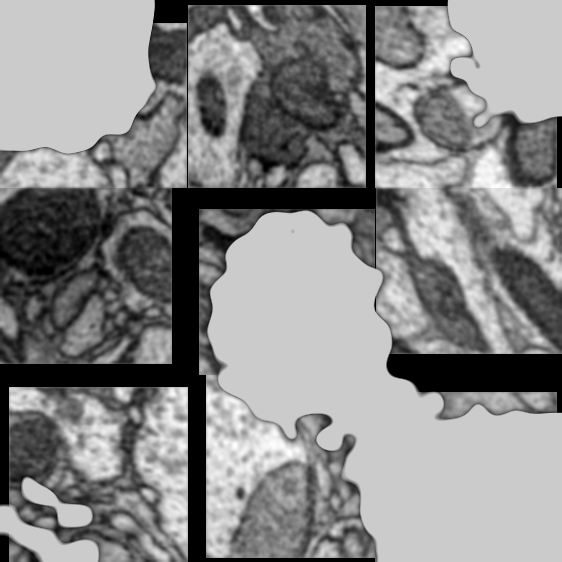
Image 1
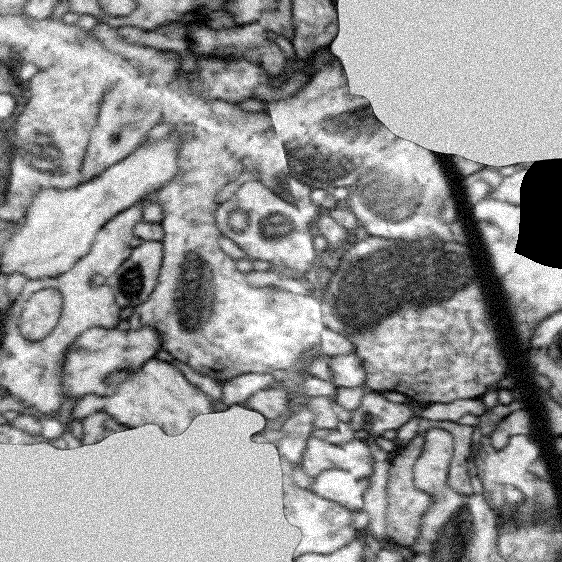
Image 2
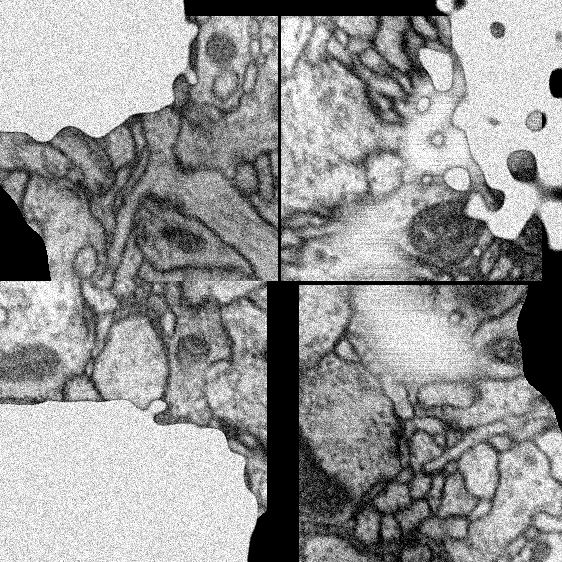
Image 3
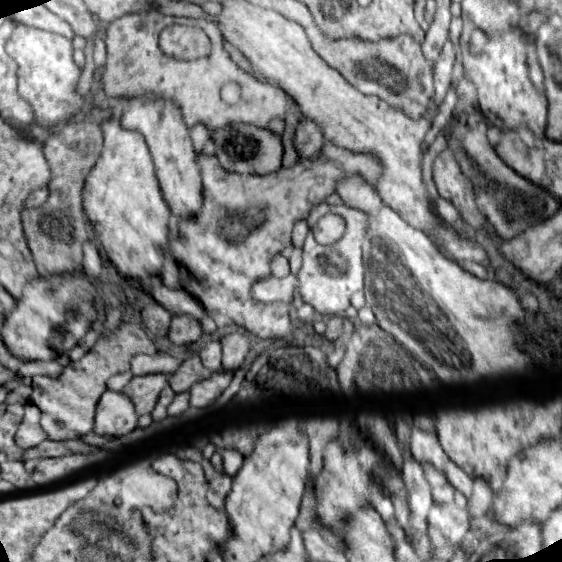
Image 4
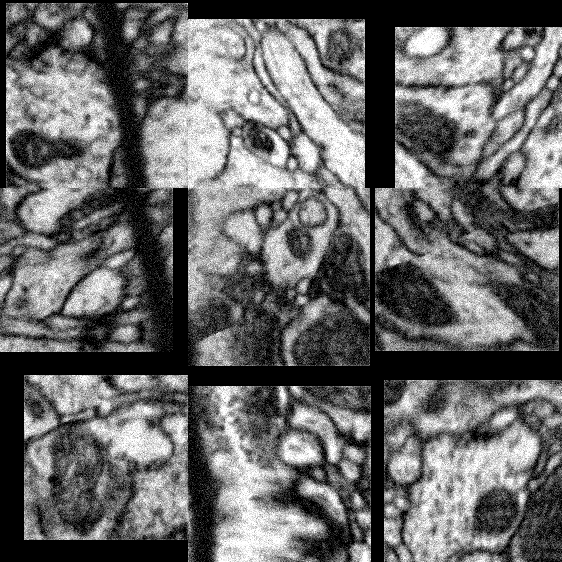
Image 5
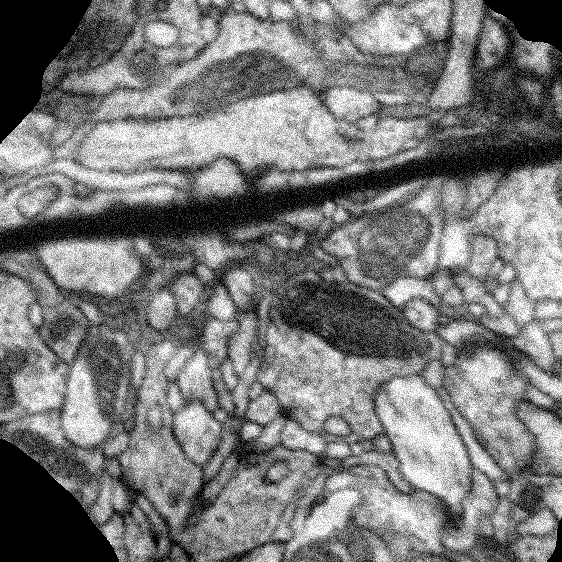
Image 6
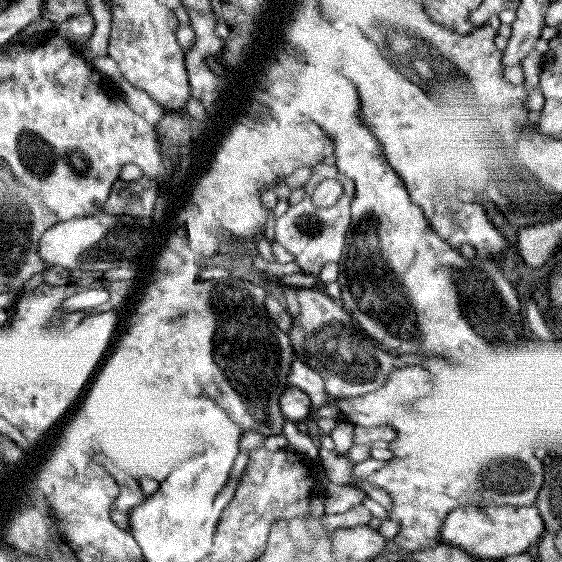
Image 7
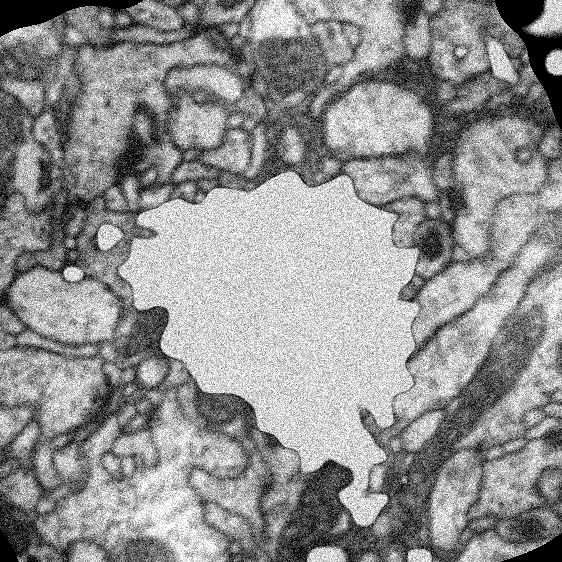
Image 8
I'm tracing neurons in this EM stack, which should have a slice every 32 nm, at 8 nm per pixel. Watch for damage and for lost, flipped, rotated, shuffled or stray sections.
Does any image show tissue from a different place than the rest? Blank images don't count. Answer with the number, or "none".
1

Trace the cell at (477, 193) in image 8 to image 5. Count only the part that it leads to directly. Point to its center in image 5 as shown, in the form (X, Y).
(224, 82)

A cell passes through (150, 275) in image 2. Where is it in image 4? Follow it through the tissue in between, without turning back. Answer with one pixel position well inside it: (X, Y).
(245, 149)

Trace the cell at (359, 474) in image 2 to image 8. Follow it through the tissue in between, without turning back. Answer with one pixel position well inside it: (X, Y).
(203, 127)

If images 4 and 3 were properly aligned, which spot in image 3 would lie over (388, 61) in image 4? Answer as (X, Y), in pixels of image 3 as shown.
(175, 250)

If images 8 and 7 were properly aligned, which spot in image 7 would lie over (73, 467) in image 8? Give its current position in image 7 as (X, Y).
(355, 495)

